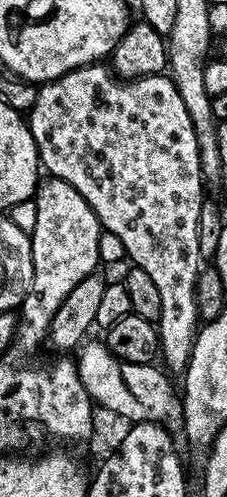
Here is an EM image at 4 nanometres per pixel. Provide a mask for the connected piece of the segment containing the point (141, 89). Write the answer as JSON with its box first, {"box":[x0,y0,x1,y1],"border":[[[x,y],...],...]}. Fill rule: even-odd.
{"box":[27,64,203,375],"border":[[[105,64],[75,68],[38,89],[27,121],[37,145],[40,165],[44,169],[46,166],[52,177],[71,184],[71,188],[75,188],[75,192],[91,204],[102,227],[119,236],[126,259],[132,265],[143,268],[143,272],[147,272],[147,276],[151,276],[151,281],[159,287],[159,304],[163,308],[155,324],[161,338],[159,352],[163,362],[165,358],[163,366],[170,375],[184,375],[199,329],[195,284],[203,268],[199,252],[203,183],[197,133],[172,77],[152,74],[122,80]]]}

